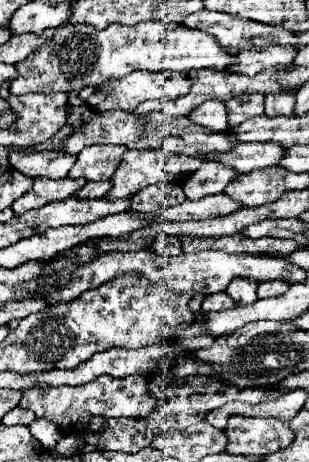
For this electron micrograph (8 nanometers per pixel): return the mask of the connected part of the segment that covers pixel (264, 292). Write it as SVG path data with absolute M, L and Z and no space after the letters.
M261 282L257 296L259 298L271 298L271 296L281 296L289 290L289 286L285 286L285 282Z

